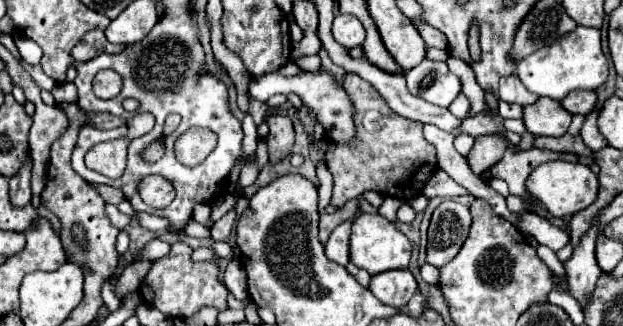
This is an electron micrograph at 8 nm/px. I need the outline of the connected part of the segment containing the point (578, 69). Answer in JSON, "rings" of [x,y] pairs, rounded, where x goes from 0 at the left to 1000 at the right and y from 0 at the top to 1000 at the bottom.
{"rings":[[[926,80],[884,141],[856,160],[830,196],[830,233],[843,270],[862,294],[904,307],[917,276],[955,276],[974,245],[974,184],[965,153],[965,98],[958,86]]]}

